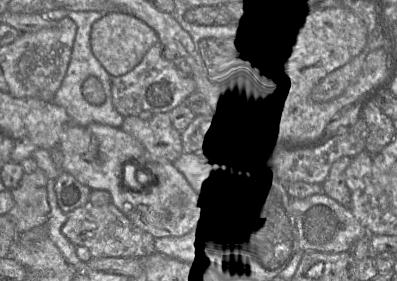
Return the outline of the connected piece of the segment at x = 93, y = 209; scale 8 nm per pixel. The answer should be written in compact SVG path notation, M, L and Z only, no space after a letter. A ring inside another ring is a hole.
M87 202L69 212L62 233L75 246L87 248L92 258L143 257L156 252L154 237L135 226L112 202L101 206Z

